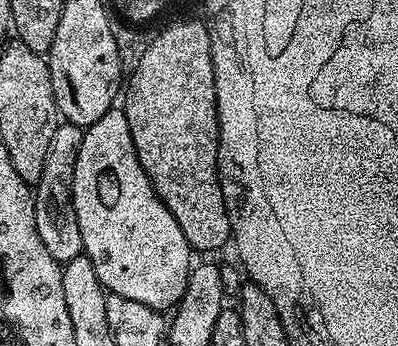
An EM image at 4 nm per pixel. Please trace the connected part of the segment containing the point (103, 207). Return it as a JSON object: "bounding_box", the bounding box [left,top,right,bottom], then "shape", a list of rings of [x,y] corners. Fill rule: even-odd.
{"bounding_box":[72,109,190,312],"shape":[[[123,109],[108,110],[106,116],[94,120],[94,124],[86,127],[82,148],[74,164],[72,203],[78,228],[82,232],[84,253],[94,264],[94,272],[98,272],[98,280],[105,291],[126,296],[126,300],[138,300],[138,304],[146,304],[161,312],[171,311],[186,292],[190,273],[190,247],[186,236],[182,236],[182,228],[178,228],[178,220],[174,220],[164,201],[156,195],[148,173],[138,160],[138,152],[130,136],[128,115]]]}

